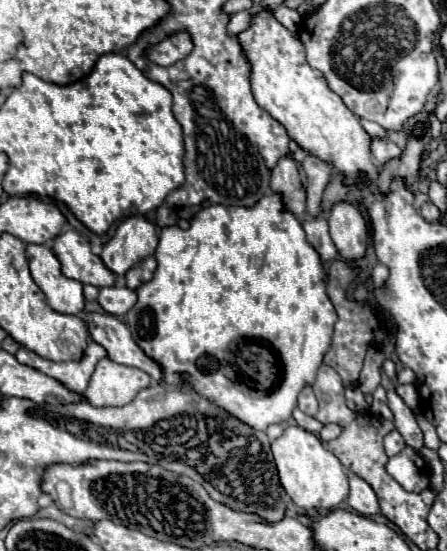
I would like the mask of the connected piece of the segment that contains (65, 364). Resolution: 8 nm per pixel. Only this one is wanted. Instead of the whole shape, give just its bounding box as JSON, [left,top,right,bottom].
[16,341,108,393]

